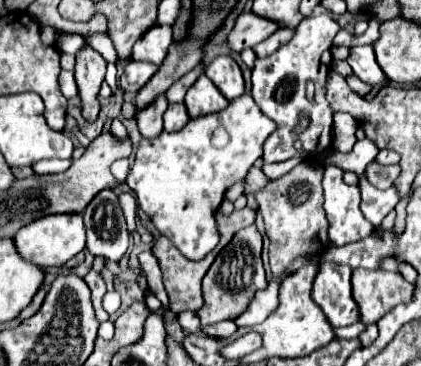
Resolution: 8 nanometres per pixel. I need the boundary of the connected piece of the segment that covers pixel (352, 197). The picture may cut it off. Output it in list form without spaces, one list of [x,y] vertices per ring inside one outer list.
[[[327,166],[323,178],[325,212],[329,220],[329,234],[347,234],[347,244],[367,238],[373,226],[359,210],[359,186],[343,182],[343,172],[335,166]]]

